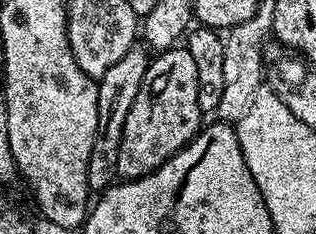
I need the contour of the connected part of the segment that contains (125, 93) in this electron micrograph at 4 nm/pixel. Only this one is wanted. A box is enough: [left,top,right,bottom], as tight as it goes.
[87,48,151,191]

